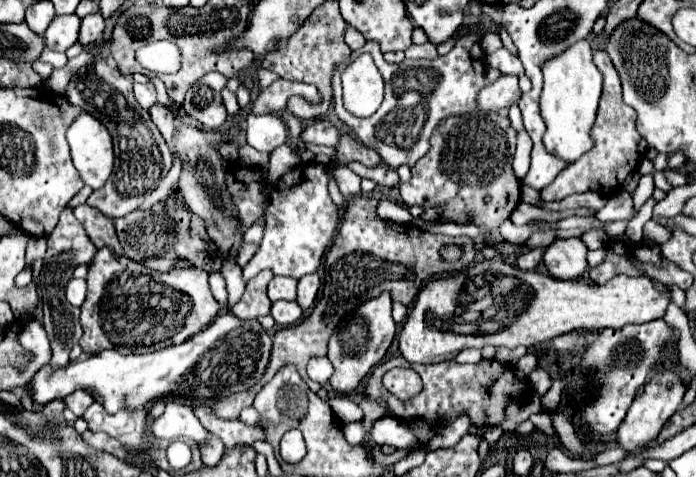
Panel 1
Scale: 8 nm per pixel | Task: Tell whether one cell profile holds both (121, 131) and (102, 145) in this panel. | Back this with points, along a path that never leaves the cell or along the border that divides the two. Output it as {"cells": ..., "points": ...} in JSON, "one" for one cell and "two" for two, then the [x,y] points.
{"cells":"two","points":[[83,111],[97,118],[108,129],[113,140],[115,164],[112,175],[108,178],[104,187],[101,187],[99,190],[93,190]]}

